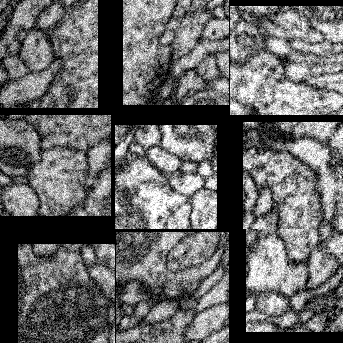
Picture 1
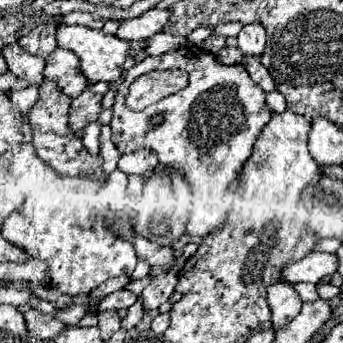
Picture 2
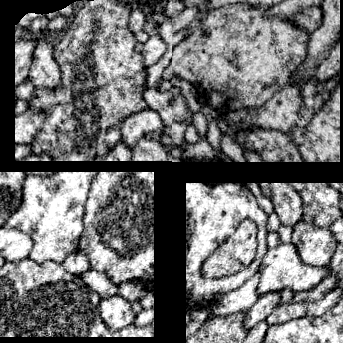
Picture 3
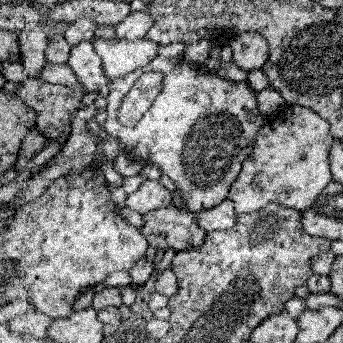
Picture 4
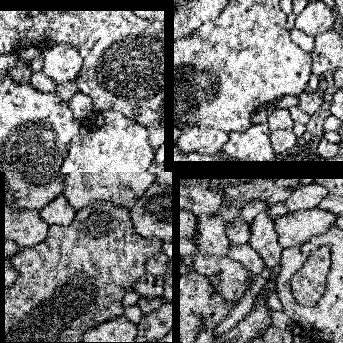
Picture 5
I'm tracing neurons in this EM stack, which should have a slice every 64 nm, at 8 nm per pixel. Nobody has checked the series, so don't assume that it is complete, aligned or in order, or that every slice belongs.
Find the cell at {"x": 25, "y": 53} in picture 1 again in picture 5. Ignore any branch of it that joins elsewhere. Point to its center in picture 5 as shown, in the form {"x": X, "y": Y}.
{"x": 117, "y": 337}

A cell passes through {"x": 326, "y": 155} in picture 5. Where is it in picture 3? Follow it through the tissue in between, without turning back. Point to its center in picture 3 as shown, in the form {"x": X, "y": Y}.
{"x": 135, "y": 24}

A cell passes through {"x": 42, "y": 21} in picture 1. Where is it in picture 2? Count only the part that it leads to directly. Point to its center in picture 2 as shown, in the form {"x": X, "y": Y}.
{"x": 260, "y": 341}

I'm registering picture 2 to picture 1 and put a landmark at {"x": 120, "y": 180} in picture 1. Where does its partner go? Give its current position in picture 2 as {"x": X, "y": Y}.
{"x": 211, "y": 177}

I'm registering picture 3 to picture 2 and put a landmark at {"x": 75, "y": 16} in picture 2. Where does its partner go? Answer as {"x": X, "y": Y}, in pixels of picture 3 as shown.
{"x": 317, "y": 296}

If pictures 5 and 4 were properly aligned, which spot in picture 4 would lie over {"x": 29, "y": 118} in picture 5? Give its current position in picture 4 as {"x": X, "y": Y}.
{"x": 213, "y": 115}

